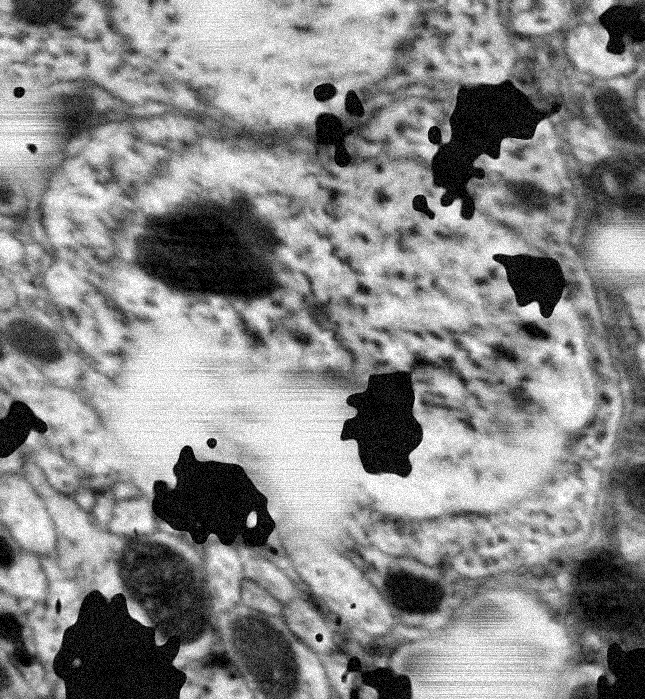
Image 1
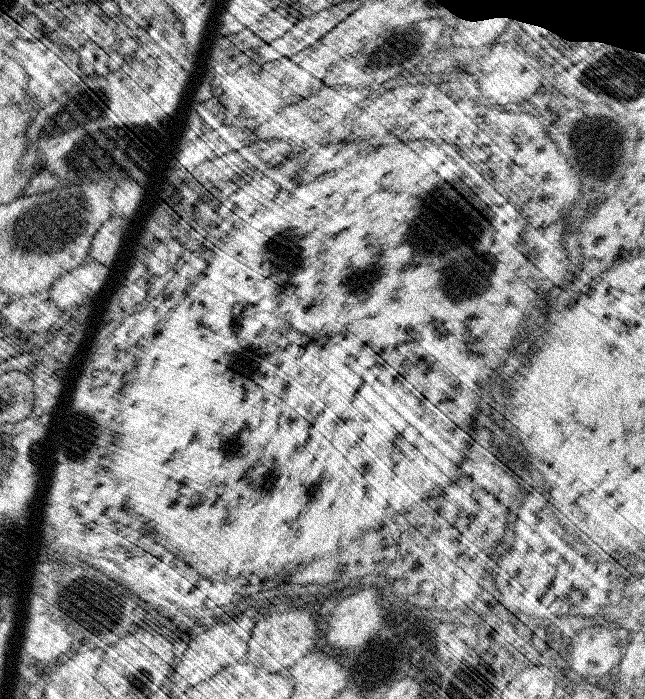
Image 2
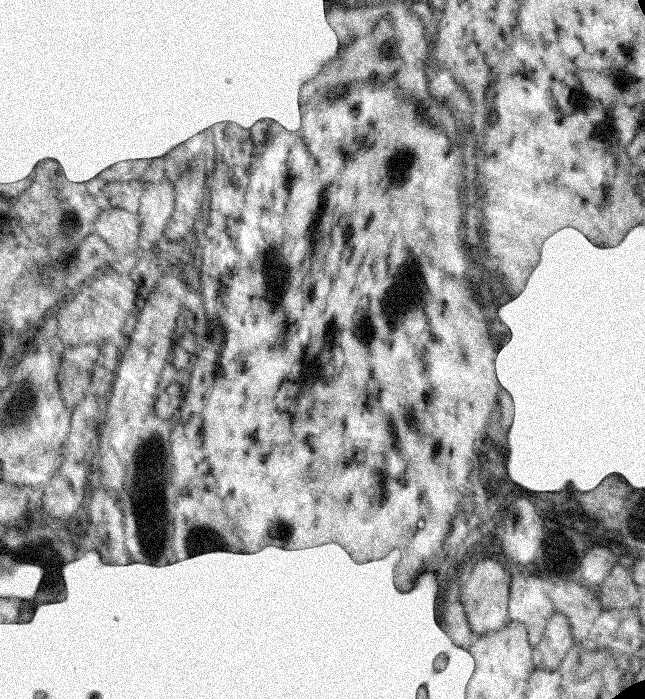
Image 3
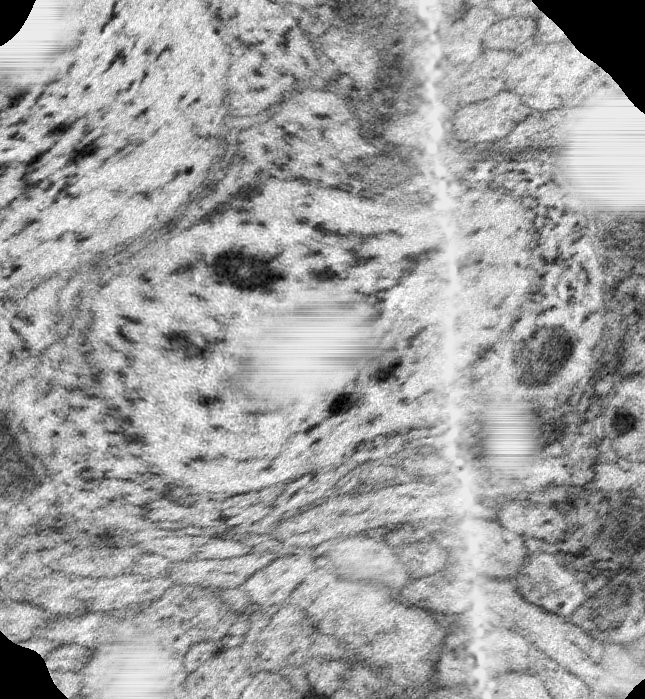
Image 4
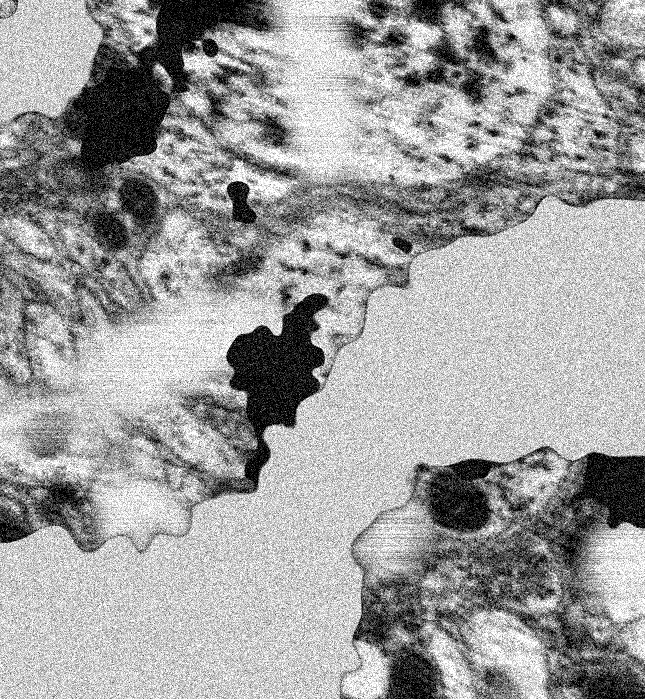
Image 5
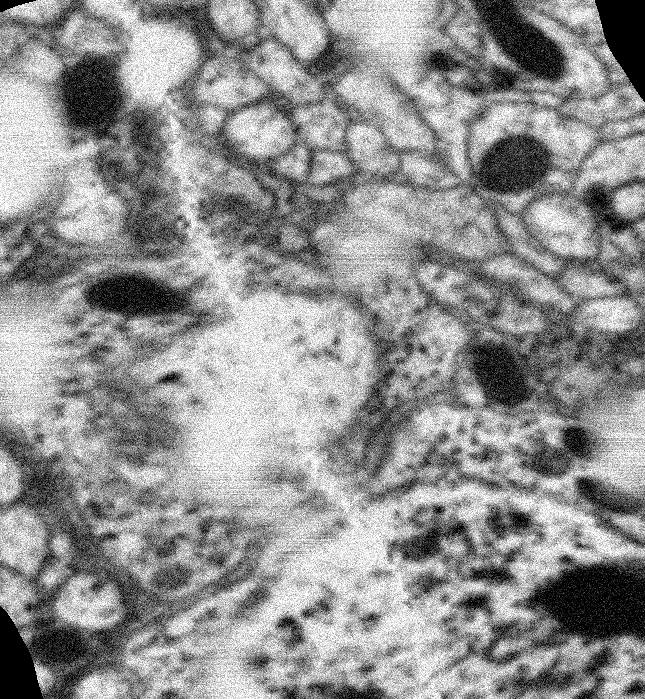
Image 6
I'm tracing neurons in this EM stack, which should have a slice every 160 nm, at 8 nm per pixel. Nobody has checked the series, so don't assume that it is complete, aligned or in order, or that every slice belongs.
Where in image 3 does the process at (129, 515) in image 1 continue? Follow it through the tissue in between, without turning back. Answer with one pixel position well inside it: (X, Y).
(118, 227)

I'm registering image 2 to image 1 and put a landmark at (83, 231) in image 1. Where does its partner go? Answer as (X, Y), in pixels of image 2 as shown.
(498, 135)

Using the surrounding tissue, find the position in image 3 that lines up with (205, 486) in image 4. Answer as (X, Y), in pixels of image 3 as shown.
(267, 181)

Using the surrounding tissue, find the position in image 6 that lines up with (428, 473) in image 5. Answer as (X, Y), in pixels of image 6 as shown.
(179, 294)

